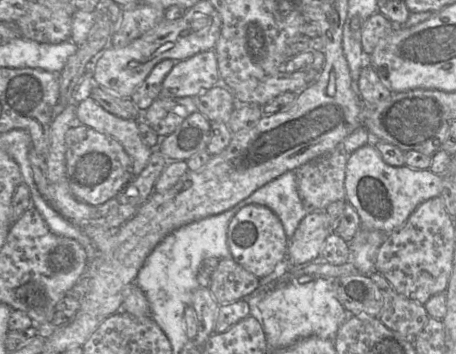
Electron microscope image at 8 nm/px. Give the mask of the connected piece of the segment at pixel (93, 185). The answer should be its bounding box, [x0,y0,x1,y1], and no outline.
[66,126,133,206]

